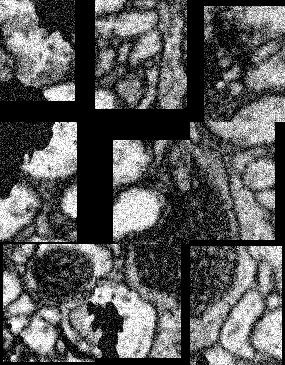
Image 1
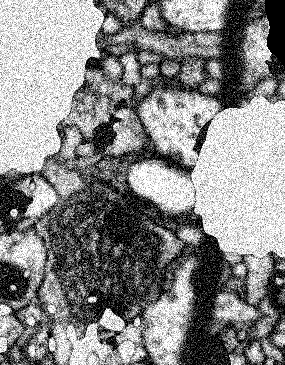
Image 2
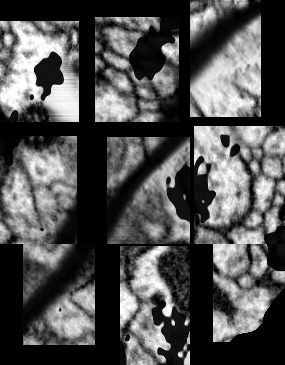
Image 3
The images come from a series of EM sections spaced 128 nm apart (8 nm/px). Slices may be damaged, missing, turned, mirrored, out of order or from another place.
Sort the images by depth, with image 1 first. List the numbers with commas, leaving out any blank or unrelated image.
1, 2, 3

